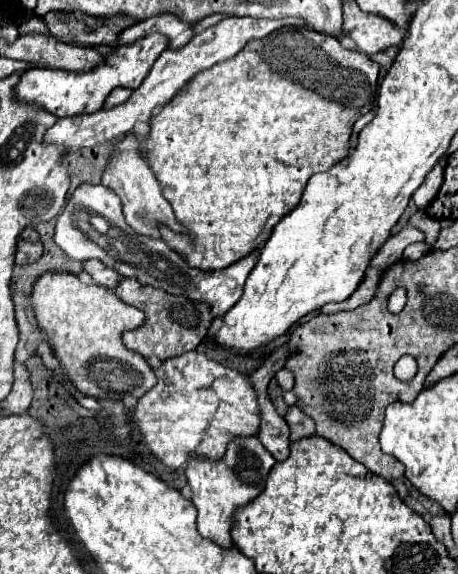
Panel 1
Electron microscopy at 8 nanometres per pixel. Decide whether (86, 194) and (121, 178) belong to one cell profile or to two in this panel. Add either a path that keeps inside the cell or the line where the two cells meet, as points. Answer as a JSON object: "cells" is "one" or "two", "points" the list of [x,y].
{"cells":"two","points":[[101,183],[120,198],[127,225],[136,234],[153,239],[162,239]]}

